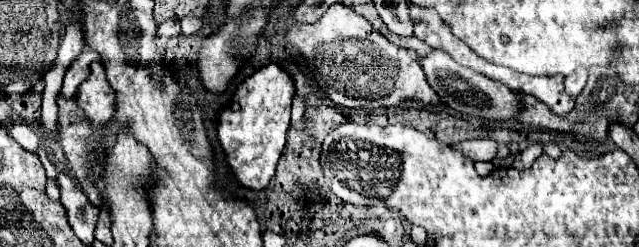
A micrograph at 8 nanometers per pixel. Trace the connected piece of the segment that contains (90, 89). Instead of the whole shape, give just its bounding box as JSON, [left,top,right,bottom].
[76,61,115,139]

